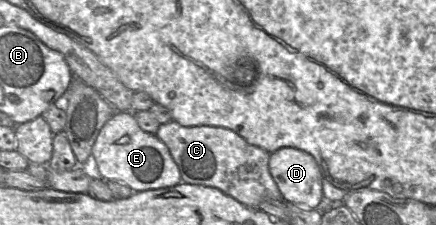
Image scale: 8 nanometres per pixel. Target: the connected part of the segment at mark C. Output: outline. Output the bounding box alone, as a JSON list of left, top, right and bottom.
[155,120,283,209]

